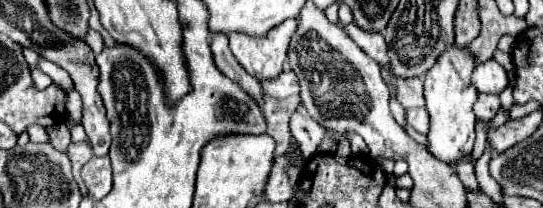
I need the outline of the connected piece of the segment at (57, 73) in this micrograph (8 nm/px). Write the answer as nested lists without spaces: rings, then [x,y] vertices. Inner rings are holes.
[[[41,57],[37,68],[41,69],[43,73],[47,73],[47,75],[53,79],[53,83],[55,83],[55,85],[61,85],[67,93],[73,89],[73,81],[71,81],[69,73],[67,73],[65,69],[61,69],[59,65],[55,65],[55,63],[51,63],[51,61],[47,61],[47,59]]]

